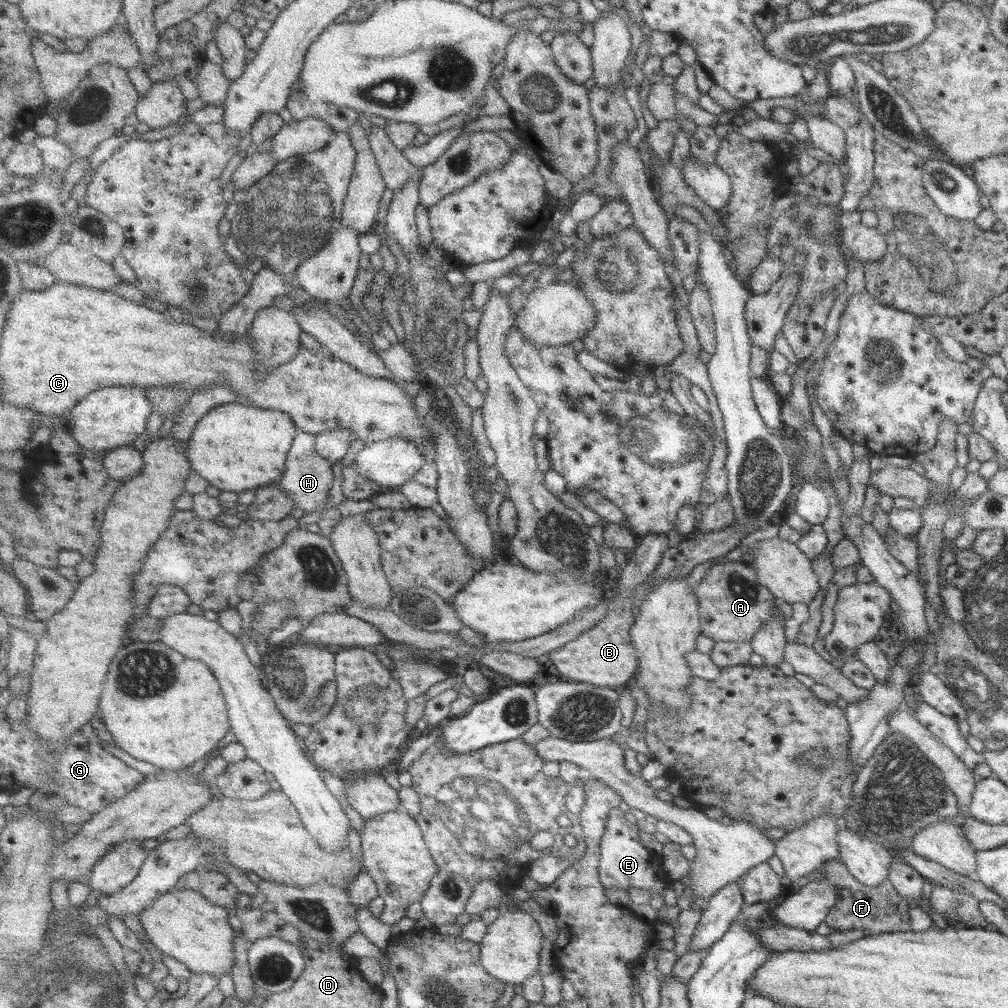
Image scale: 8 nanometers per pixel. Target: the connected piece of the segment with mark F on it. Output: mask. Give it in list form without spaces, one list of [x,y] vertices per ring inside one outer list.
[[[839,859],[825,862],[820,870],[820,879],[831,882],[840,891],[837,892],[837,903],[830,909],[825,923],[837,931],[864,929],[866,936],[872,936],[887,932],[908,932],[912,931],[908,914],[909,904],[904,897],[893,887],[893,884],[886,879],[878,886],[866,886],[862,884],[846,868],[846,865]]]

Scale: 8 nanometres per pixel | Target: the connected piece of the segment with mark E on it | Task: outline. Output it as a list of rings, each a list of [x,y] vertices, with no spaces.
[[[620,806],[612,811],[608,821],[607,833],[603,836],[601,865],[601,879],[606,888],[632,890],[641,888],[649,890],[652,896],[663,896],[666,886],[672,883],[672,877],[662,866],[664,856],[651,851],[641,841],[641,831],[638,825],[626,818],[627,808]]]

